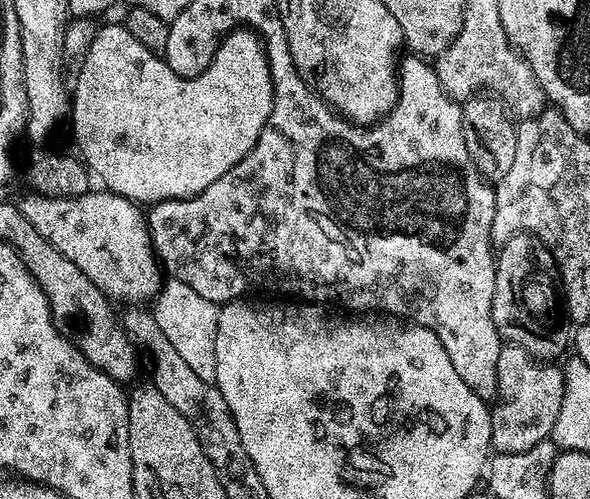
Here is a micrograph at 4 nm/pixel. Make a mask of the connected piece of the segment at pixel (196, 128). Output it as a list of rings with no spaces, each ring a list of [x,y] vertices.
[[[123,23],[108,24],[99,29],[96,37],[90,44],[89,52],[86,54],[82,65],[81,74],[78,76],[76,88],[70,92],[70,124],[72,120],[72,132],[76,135],[76,144],[80,147],[79,155],[84,164],[95,175],[100,175],[100,180],[109,192],[116,192],[119,196],[125,196],[127,200],[135,200],[141,206],[151,206],[163,200],[188,200],[191,196],[204,192],[206,186],[218,182],[226,170],[230,170],[237,164],[245,154],[258,142],[266,122],[270,118],[272,109],[272,75],[268,65],[268,53],[264,47],[264,41],[252,31],[251,28],[237,27],[228,33],[216,50],[216,57],[210,62],[210,66],[204,69],[202,74],[191,78],[185,78],[174,74],[170,70],[167,59],[163,55],[146,50],[130,30],[124,28]]]

